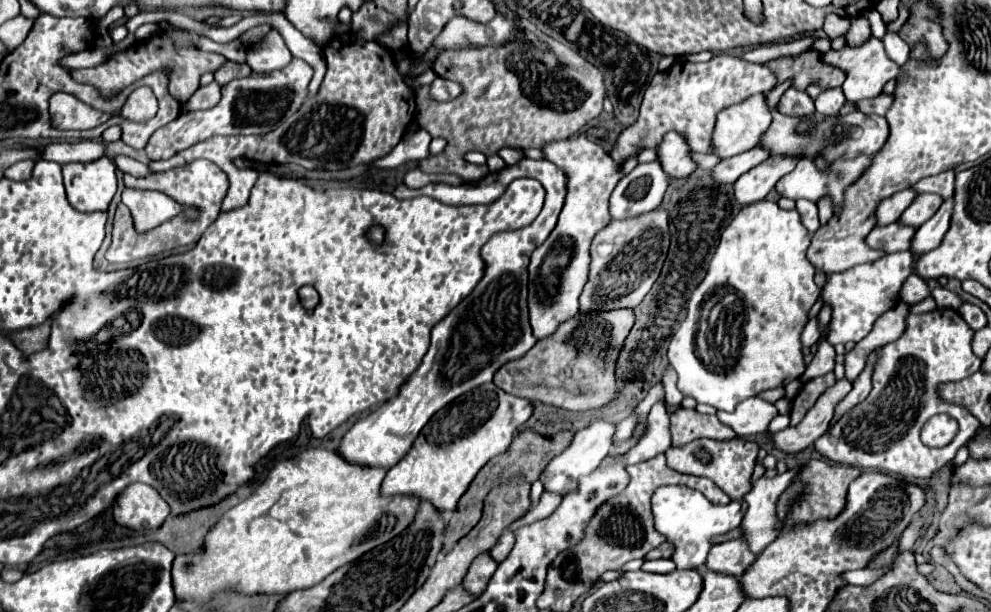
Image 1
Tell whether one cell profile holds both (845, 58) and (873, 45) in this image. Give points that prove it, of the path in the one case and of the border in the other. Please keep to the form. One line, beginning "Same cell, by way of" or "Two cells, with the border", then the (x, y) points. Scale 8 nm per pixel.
Same cell, by way of (859, 54)

